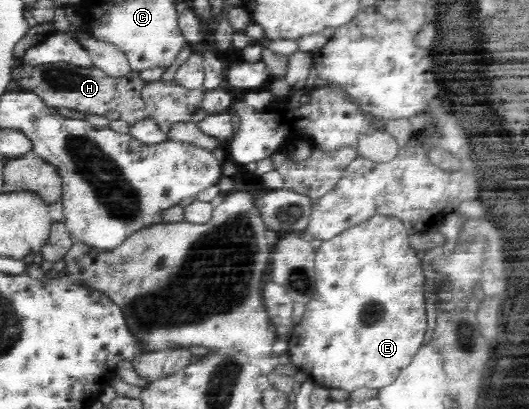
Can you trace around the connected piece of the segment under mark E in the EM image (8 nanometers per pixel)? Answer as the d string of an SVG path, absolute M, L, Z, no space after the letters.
M373 215L370 219L357 223L354 227L349 227L341 231L338 235L324 240L321 247L315 251L314 274L316 274L316 291L312 299L306 303L306 311L302 320L295 324L288 341L288 348L285 354L285 360L291 362L299 370L307 373L315 382L315 385L324 386L326 389L340 388L352 392L361 387L374 388L379 390L386 387L396 379L403 367L408 365L409 359L418 351L418 347L424 343L427 326L427 310L425 298L425 275L420 259L416 256L416 251L410 242L408 242L407 229L405 225L392 216Z

